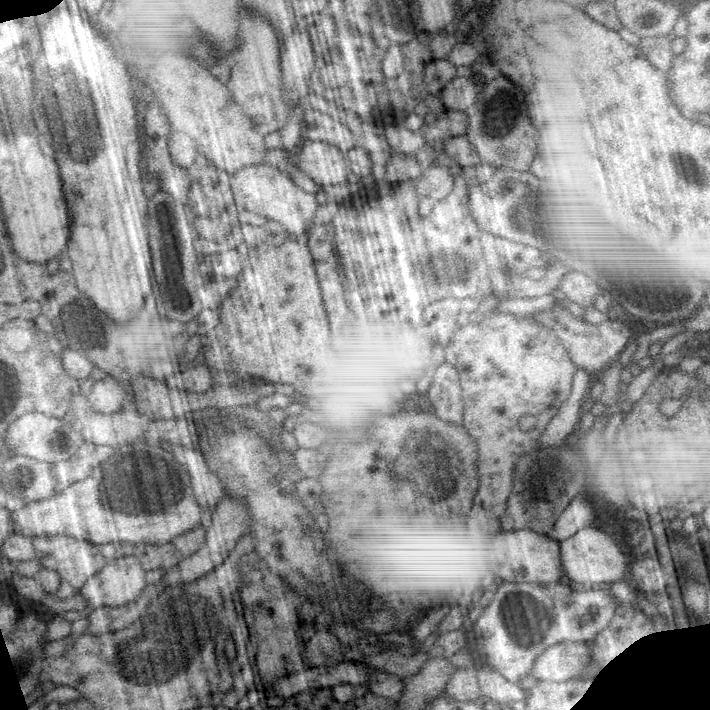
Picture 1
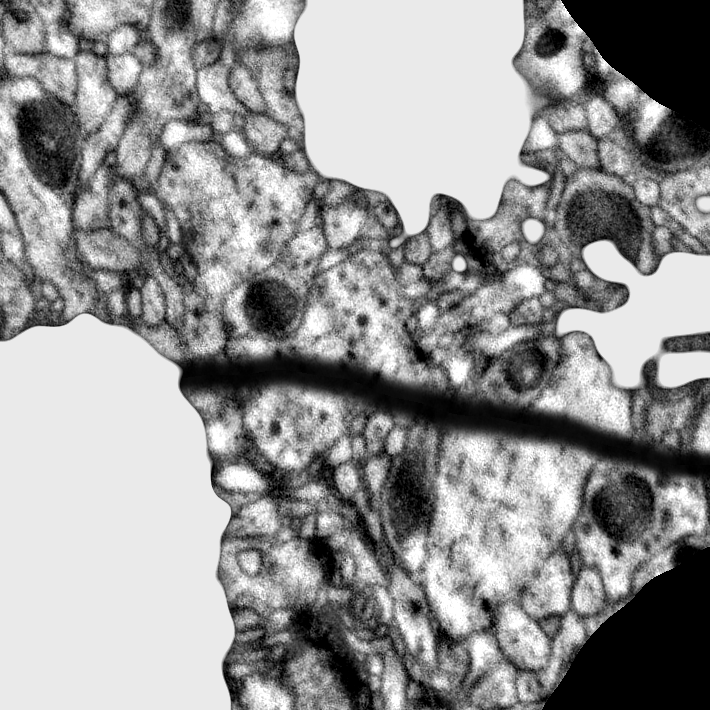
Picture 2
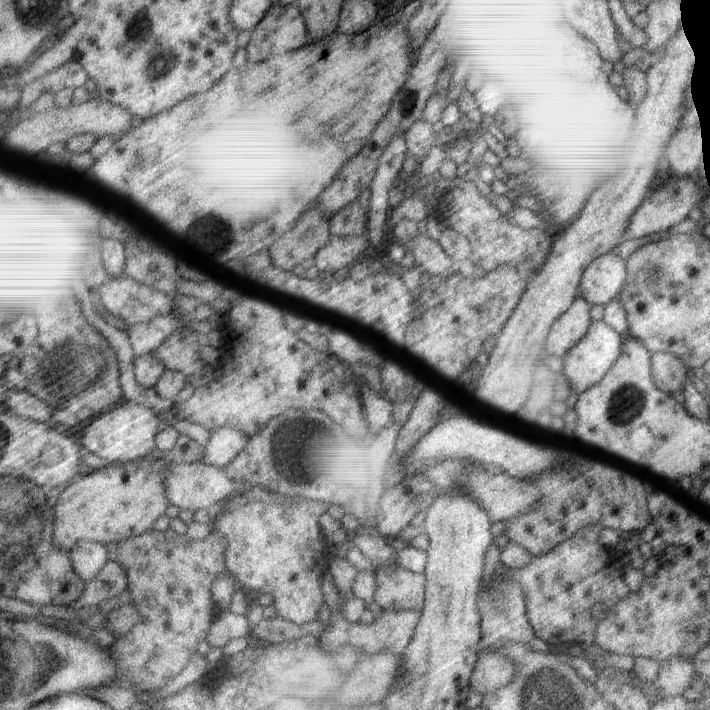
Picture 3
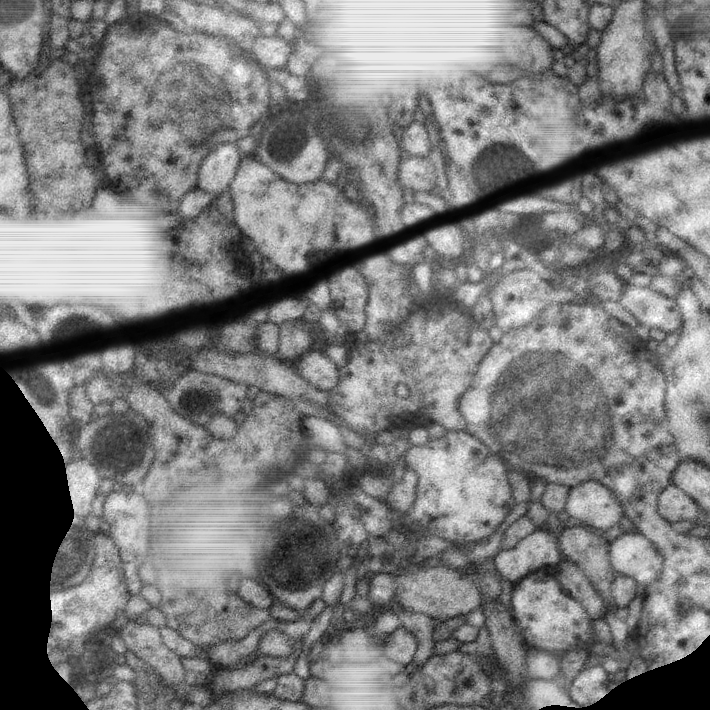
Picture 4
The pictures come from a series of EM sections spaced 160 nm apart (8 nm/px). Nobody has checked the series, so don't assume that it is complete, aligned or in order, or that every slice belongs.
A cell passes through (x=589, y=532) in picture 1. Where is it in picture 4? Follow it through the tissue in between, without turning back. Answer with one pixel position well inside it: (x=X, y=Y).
(x=590, y=504)

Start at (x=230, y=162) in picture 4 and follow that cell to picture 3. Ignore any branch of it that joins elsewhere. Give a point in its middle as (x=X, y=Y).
(x=88, y=558)

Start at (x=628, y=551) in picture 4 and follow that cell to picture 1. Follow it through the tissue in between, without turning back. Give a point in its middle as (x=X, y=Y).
(x=521, y=557)

